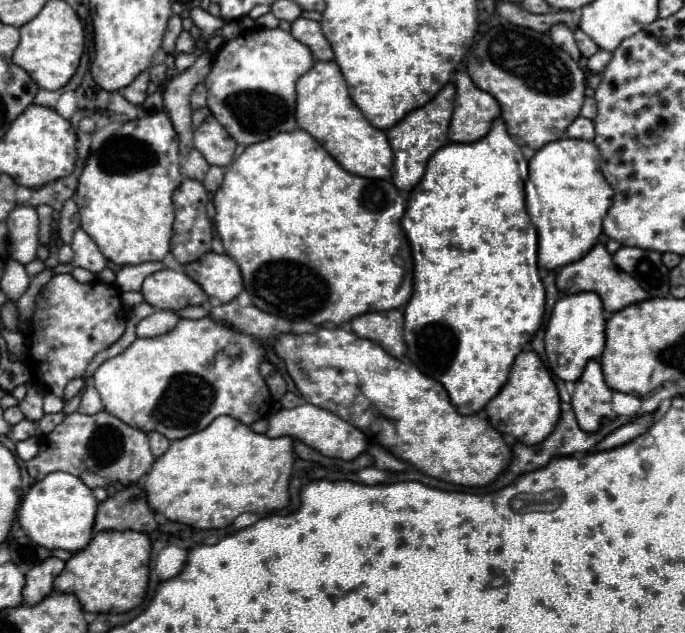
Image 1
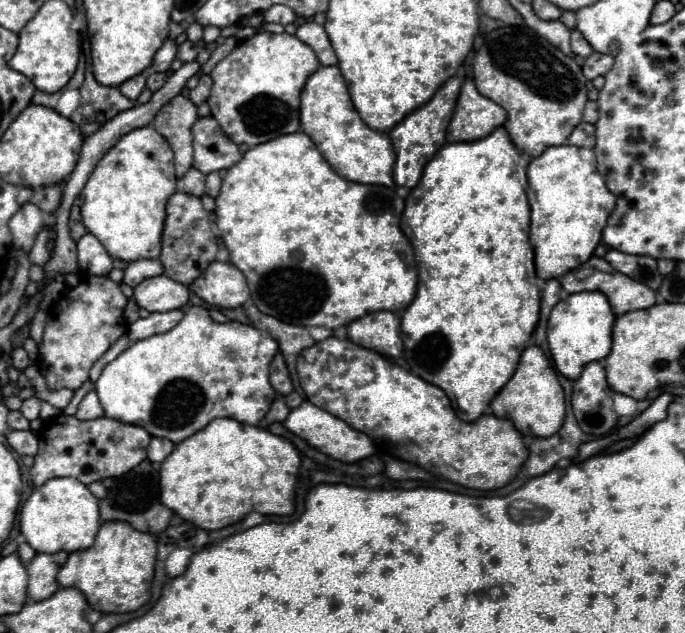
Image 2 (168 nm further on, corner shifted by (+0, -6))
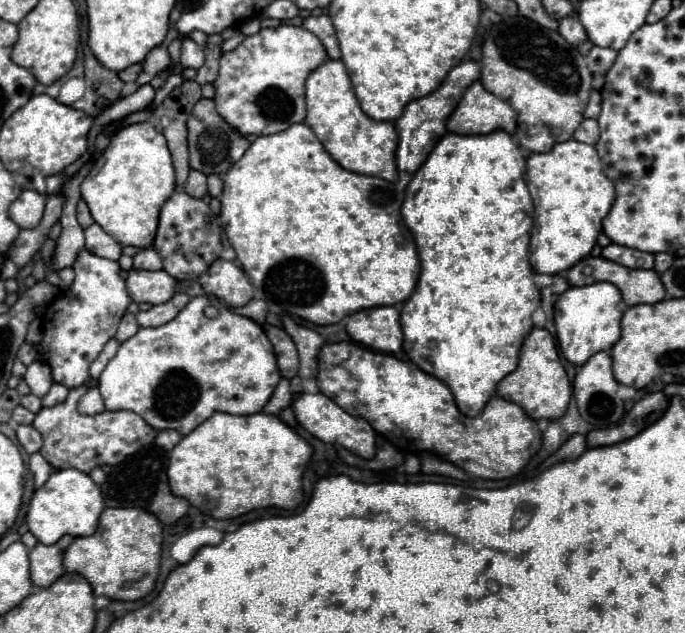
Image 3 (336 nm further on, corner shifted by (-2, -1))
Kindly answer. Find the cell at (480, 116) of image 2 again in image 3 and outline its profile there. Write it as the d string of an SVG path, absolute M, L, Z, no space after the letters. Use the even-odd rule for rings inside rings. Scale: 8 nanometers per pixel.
M474 81L450 115L448 131L458 135L486 135L498 129L514 133L516 111L504 99L486 91L480 81Z

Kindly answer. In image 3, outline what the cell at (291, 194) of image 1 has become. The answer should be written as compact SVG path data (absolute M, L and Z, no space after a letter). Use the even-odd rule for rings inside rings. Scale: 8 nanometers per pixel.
M296 123L282 133L258 137L248 147L244 157L238 163L234 163L234 167L230 167L230 171L224 175L224 191L220 197L220 203L222 203L220 223L222 223L226 237L234 249L232 247L224 249L220 257L234 261L238 255L238 263L242 265L242 269L246 271L246 275L250 277L254 287L264 291L266 301L276 303L288 315L296 315L296 317L306 319L316 325L338 323L340 319L348 317L360 309L370 309L370 307L380 307L380 305L398 305L398 303L404 303L412 295L412 291L418 283L418 275L420 275L420 267L418 267L420 261L418 261L414 239L402 225L402 215L400 215L402 199L404 199L404 193L398 191L392 183L378 179L378 177L366 177L366 175L358 175L358 173L342 169L336 161L332 161L332 157L326 153L322 143L310 131L310 127L306 123Z

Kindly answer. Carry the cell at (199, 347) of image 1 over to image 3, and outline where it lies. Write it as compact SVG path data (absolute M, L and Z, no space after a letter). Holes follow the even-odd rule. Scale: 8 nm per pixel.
M206 295L194 297L170 323L162 327L140 327L132 339L120 345L116 357L108 361L98 379L98 389L108 411L134 411L156 431L174 429L180 435L188 435L216 411L254 415L264 409L280 381L272 343L262 325L248 317L234 315L226 307L218 309L218 317L206 317L204 309L208 305L210 299Z

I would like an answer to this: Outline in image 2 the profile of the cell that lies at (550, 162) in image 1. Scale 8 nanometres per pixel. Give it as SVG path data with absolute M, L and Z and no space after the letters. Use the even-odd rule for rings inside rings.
M570 144L552 146L534 158L528 164L528 184L540 204L540 218L532 218L530 226L536 274L544 280L564 276L592 256L610 210L616 206L616 196L612 196L604 178L596 172L594 150Z

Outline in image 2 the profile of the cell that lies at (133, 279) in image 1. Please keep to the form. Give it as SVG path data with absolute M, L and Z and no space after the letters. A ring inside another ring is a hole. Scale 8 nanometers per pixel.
M134 260L128 264L126 272L124 272L124 282L130 284L132 288L136 284L140 284L144 278L150 276L160 276L164 272L160 260Z

